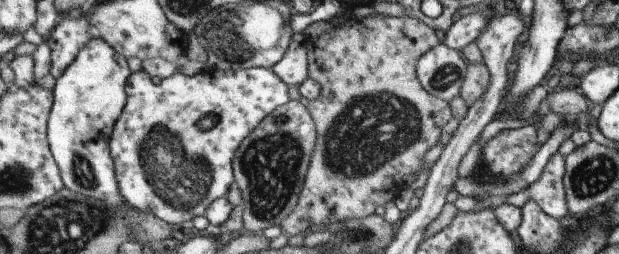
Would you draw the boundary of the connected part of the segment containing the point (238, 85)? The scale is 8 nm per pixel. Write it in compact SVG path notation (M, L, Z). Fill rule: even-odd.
M255 67L250 69L204 69L200 73L193 76L186 76L182 73L162 79L159 84L153 84L151 76L147 71L139 71L132 73L126 84L126 91L129 99L123 114L119 117L118 123L115 125L114 134L111 135L110 147L112 155L115 159L116 171L118 172L119 190L126 202L131 206L139 208L139 210L155 213L165 222L175 225L178 230L185 229L189 226L190 221L195 216L206 216L209 207L221 197L229 194L229 189L236 185L234 174L234 159L238 156L238 152L242 148L242 144L250 138L251 132L255 132L259 128L262 120L265 120L271 112L275 112L279 106L285 106L291 101L289 96L290 85L286 83L273 68Z

